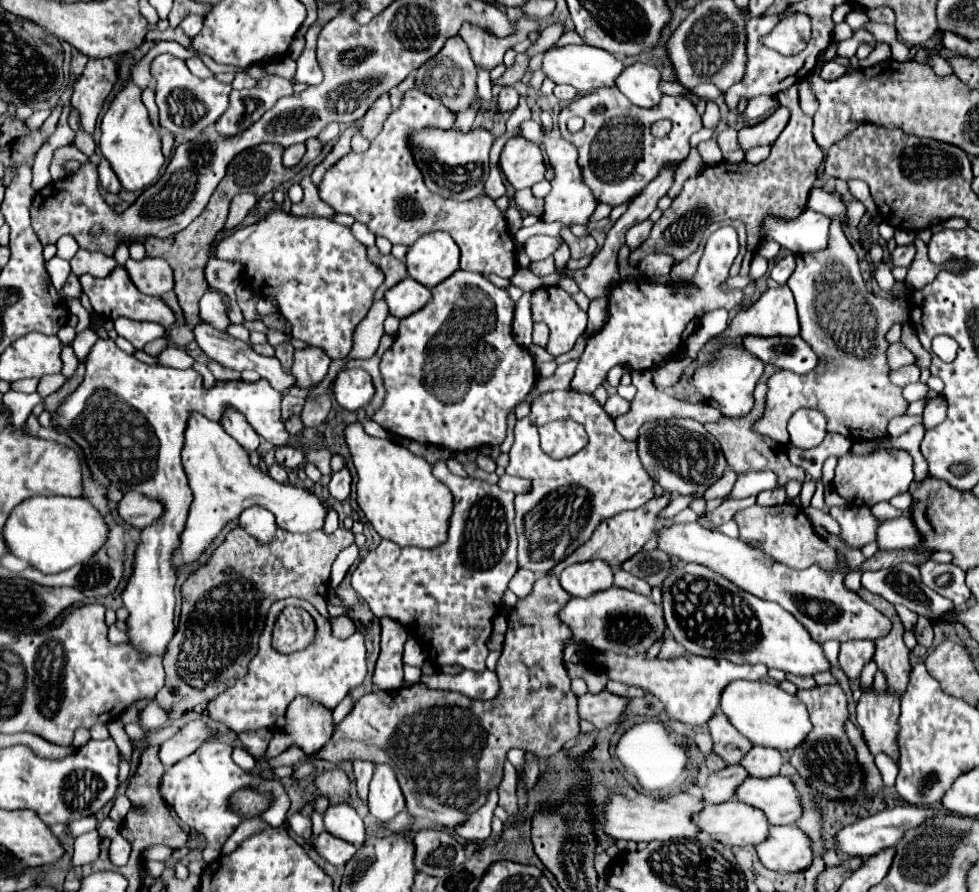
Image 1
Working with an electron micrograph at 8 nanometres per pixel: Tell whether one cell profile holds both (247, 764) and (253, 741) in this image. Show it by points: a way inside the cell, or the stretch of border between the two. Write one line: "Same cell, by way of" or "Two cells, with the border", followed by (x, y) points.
Two cells, with the border (240, 745), (243, 746), (245, 750), (249, 752), (249, 754), (252, 754), (257, 759)

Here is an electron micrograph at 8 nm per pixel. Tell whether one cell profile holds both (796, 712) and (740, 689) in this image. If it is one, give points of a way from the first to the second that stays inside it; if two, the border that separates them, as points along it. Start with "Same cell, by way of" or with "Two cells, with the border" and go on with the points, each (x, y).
Same cell, by way of (767, 707)

